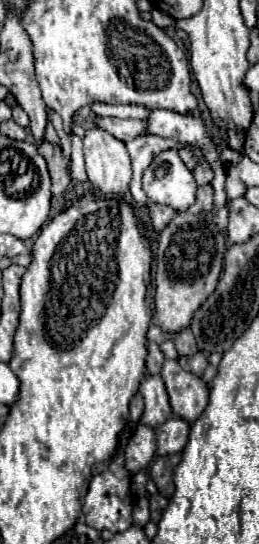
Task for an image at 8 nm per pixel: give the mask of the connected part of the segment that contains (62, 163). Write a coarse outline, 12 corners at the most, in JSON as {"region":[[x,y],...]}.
{"region":[[48,141],[38,153],[46,159],[52,177],[52,195],[66,191],[70,177],[62,149]]}

